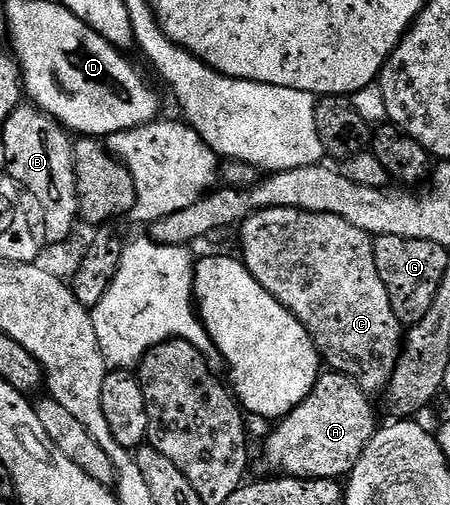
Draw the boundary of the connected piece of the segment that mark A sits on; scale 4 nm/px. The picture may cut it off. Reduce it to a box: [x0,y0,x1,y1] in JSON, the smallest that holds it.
[263,372,377,480]

